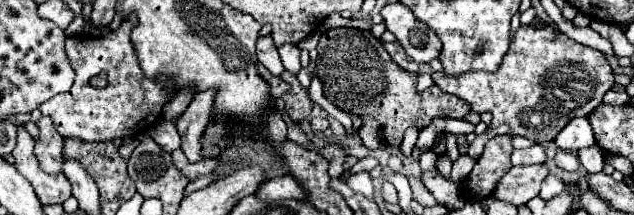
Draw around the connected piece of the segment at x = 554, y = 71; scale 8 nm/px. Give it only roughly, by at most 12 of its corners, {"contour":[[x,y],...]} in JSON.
{"contour":[[523,25],[495,73],[433,73],[497,135],[553,141],[613,87],[601,51]]}

